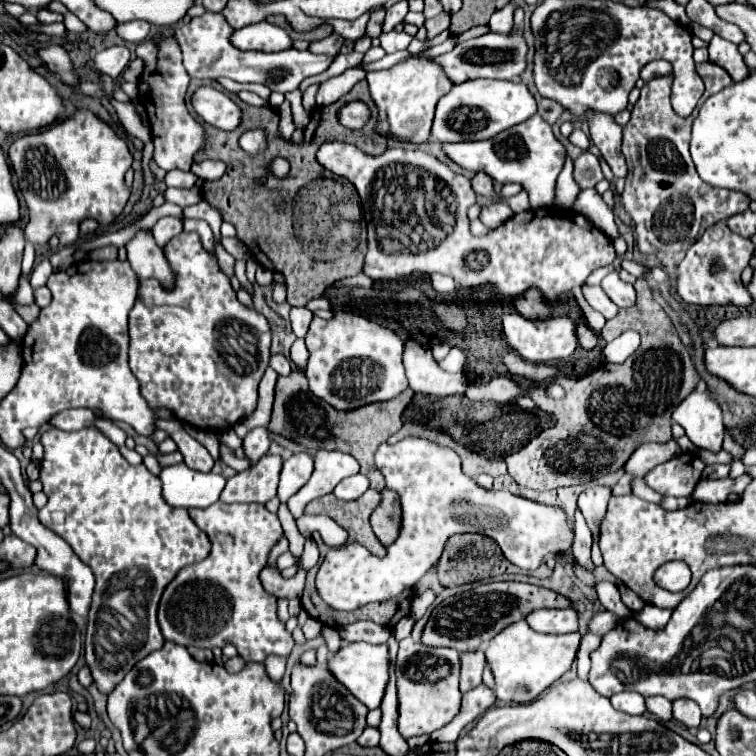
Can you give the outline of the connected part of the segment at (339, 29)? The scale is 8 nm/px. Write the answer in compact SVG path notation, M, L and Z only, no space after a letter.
M364 13L362 17L354 19L354 21L344 21L344 19L334 19L328 21L336 33L340 33L344 39L358 39L364 35L366 31L366 23L368 23L368 13Z

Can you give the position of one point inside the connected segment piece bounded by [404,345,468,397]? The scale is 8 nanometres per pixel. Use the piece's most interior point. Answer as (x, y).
(425, 376)

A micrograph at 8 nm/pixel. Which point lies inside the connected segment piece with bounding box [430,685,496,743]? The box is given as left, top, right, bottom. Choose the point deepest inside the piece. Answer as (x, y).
(474, 702)

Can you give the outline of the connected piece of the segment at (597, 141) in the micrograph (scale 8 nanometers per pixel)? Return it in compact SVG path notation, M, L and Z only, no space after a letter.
M588 113L588 125L590 125L590 139L600 149L602 157L610 165L616 179L624 179L628 169L622 155L622 129L614 123L612 115L606 113Z

